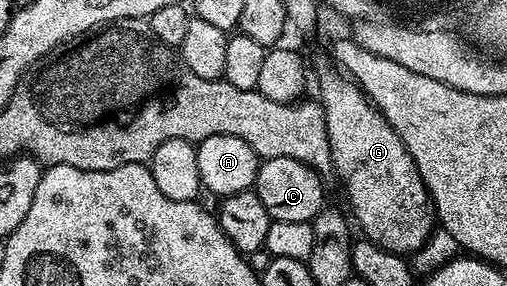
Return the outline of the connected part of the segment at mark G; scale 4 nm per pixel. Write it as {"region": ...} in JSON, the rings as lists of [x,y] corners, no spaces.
{"region":[[[331,71],[320,76],[318,102],[324,107],[332,167],[335,175],[338,174],[344,179],[344,192],[348,195],[349,206],[352,207],[351,219],[358,228],[360,223],[360,228],[364,231],[361,233],[367,239],[373,240],[378,247],[397,254],[416,252],[432,237],[438,224],[436,210],[432,207],[432,200],[422,182],[422,174],[418,174],[418,166],[414,166],[414,158],[410,158],[410,150],[406,150],[402,138],[398,138],[390,122],[386,122],[386,118],[357,86],[356,81],[343,71]]]}

